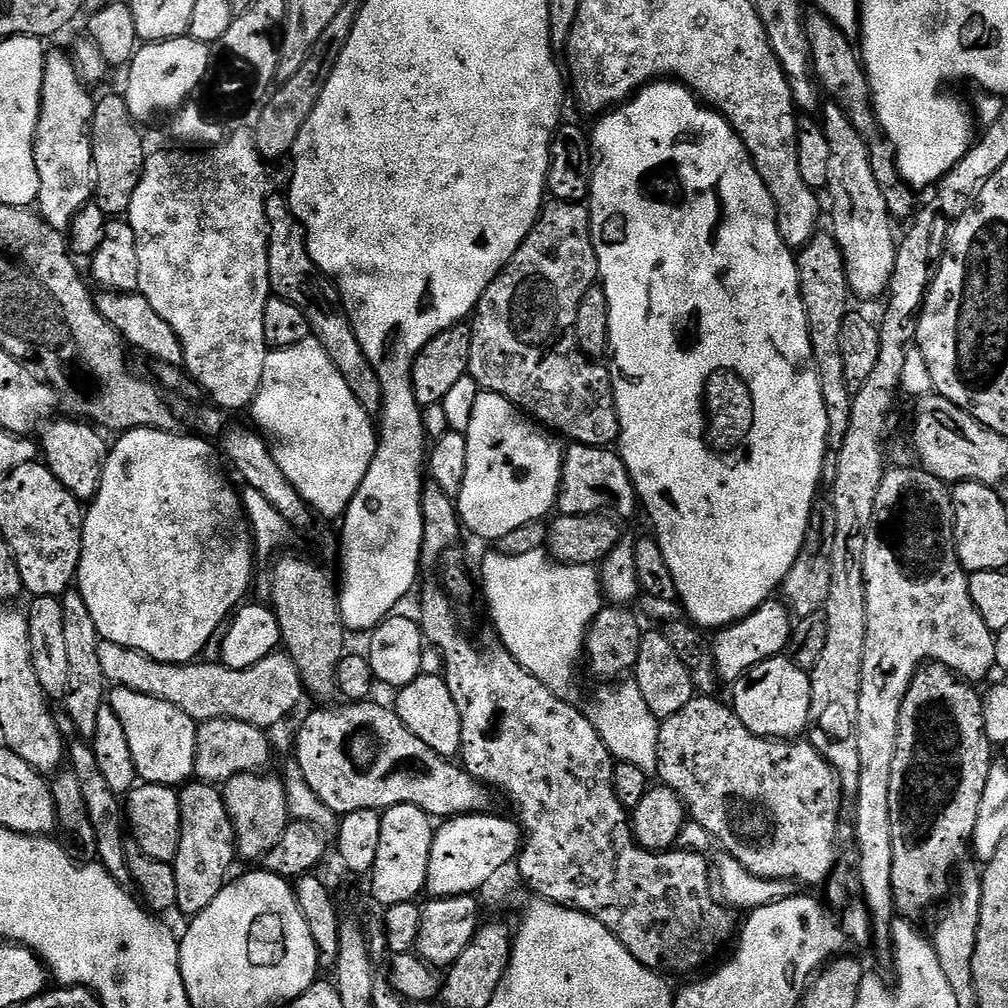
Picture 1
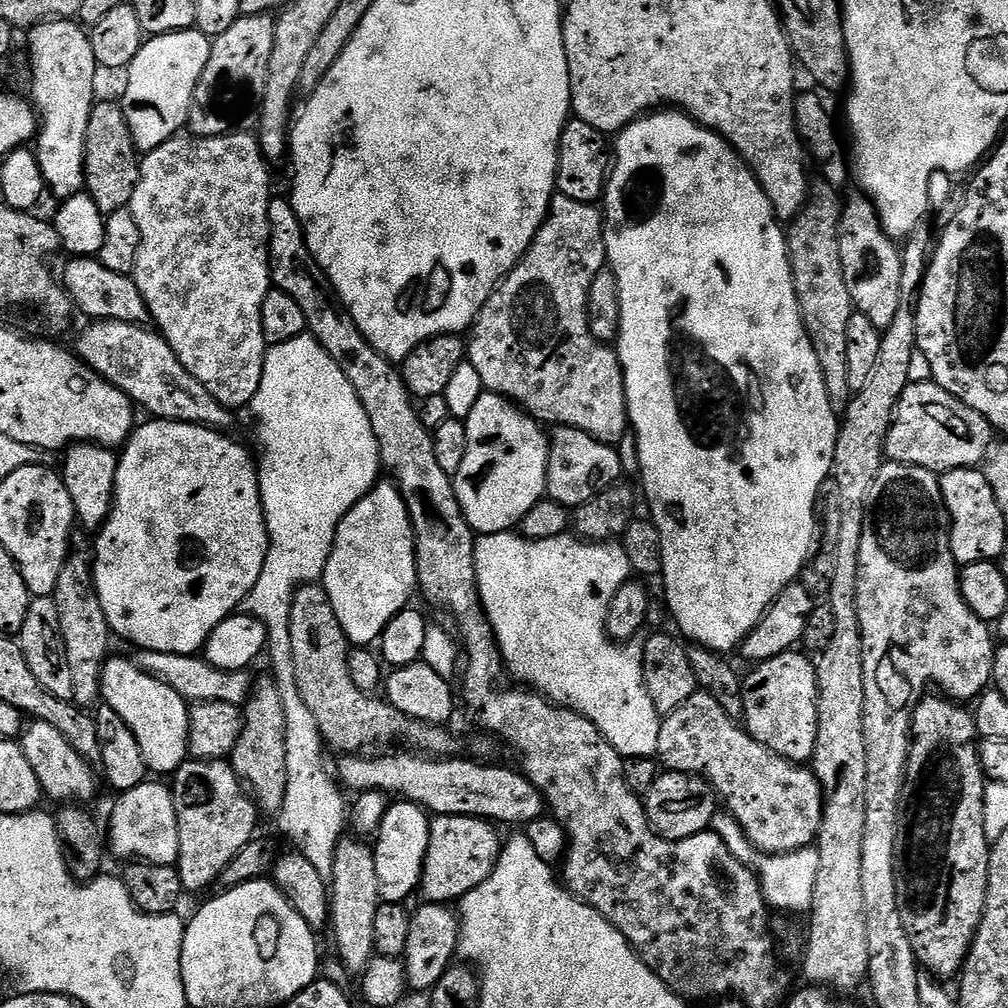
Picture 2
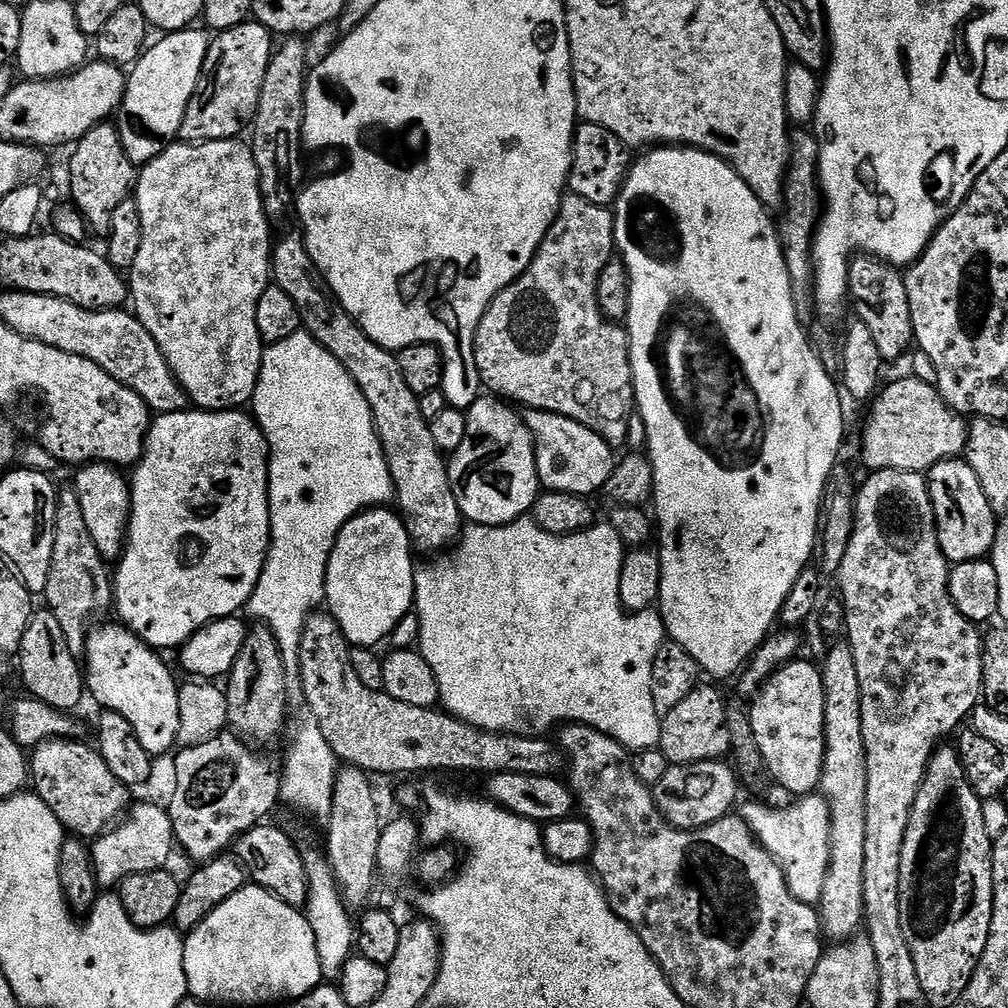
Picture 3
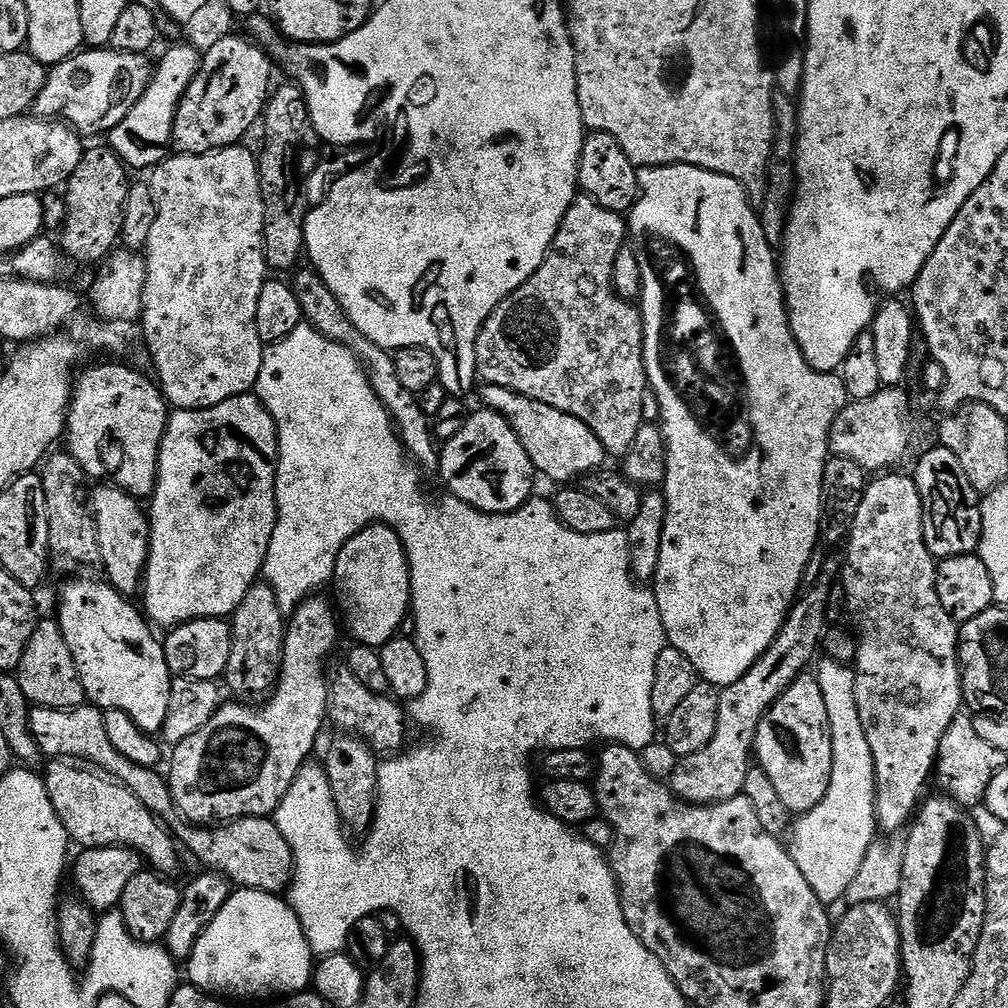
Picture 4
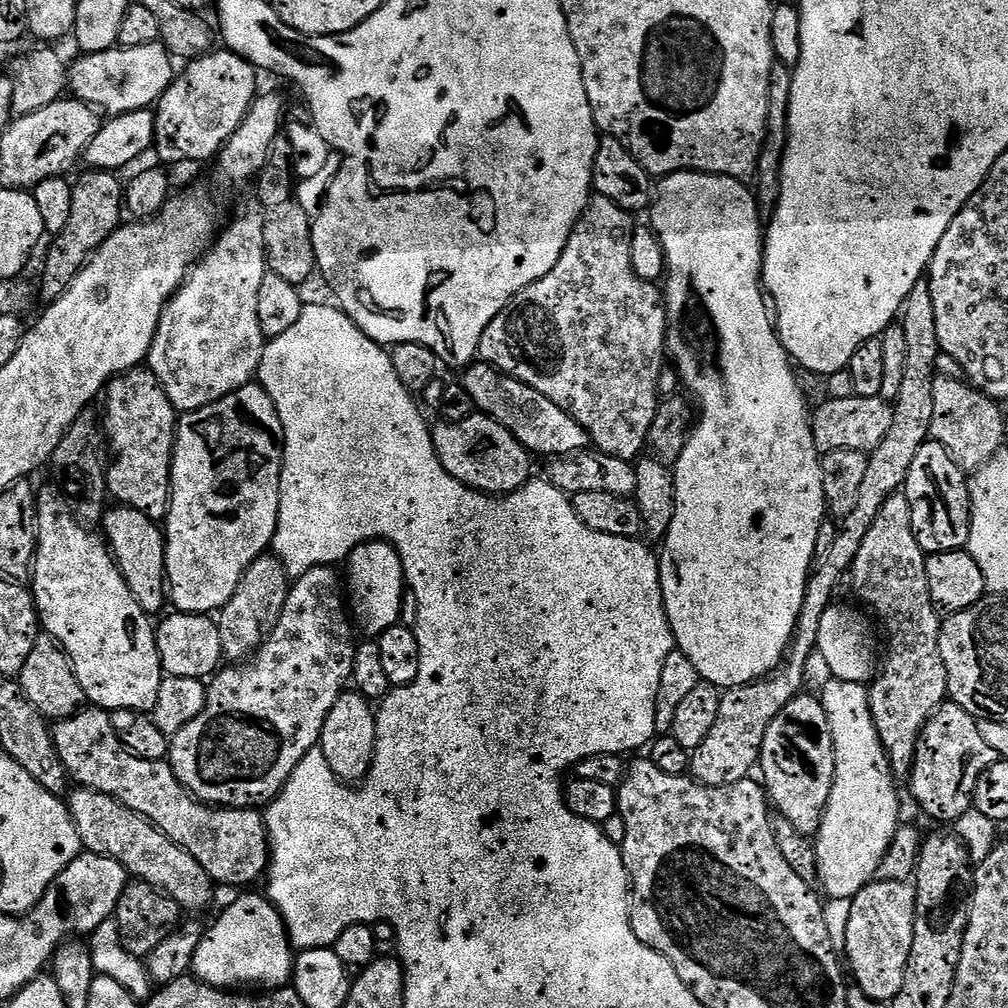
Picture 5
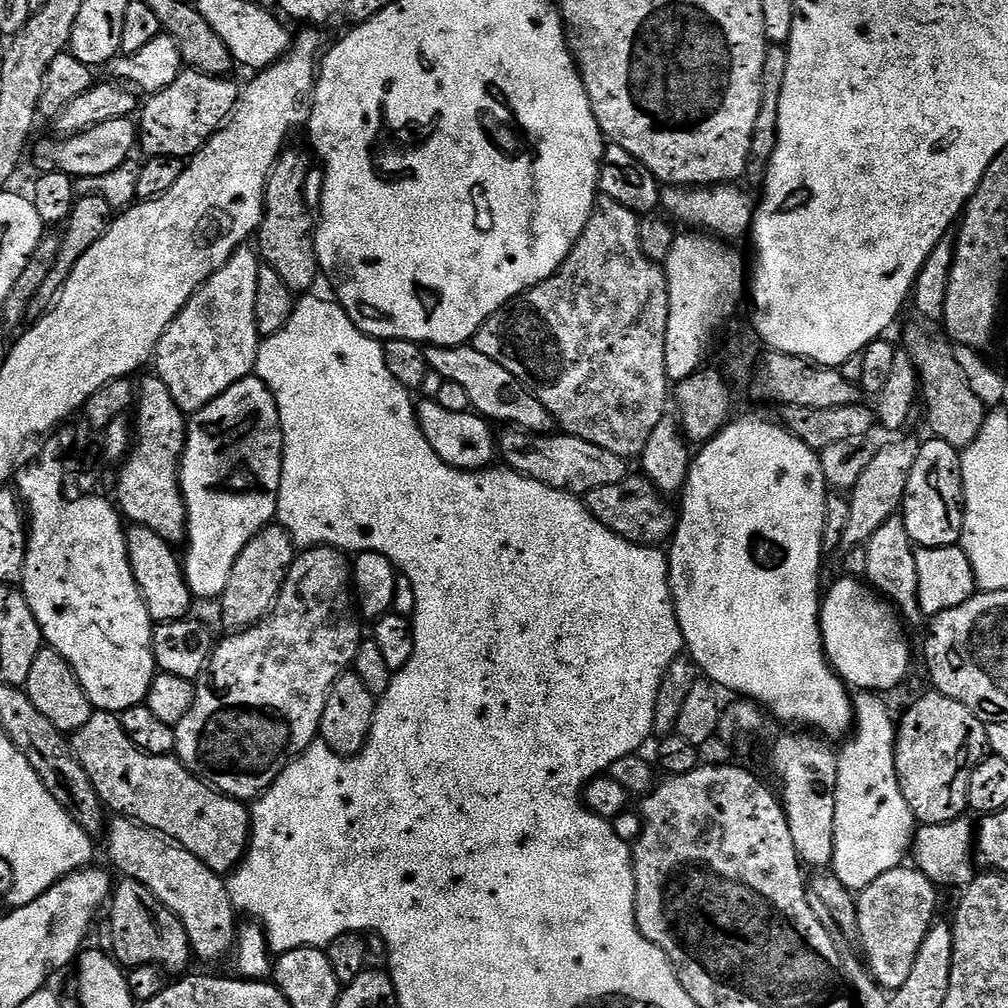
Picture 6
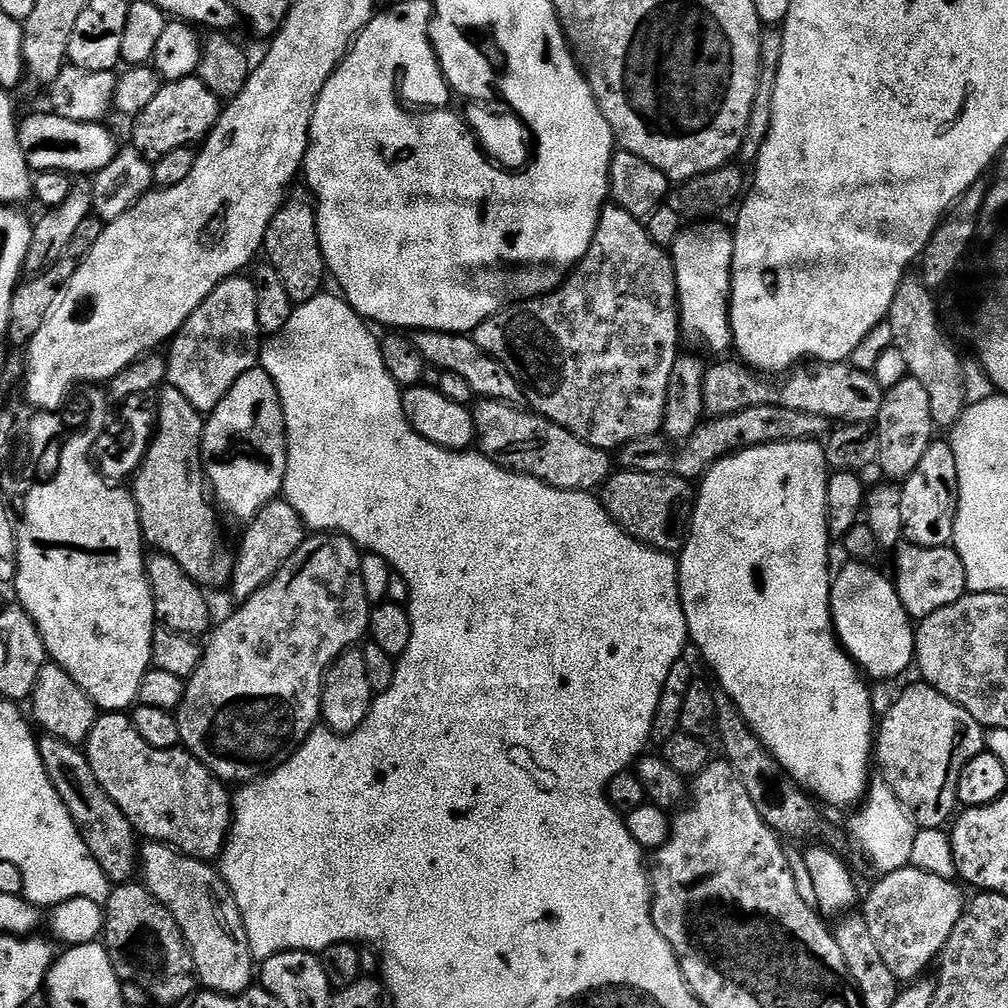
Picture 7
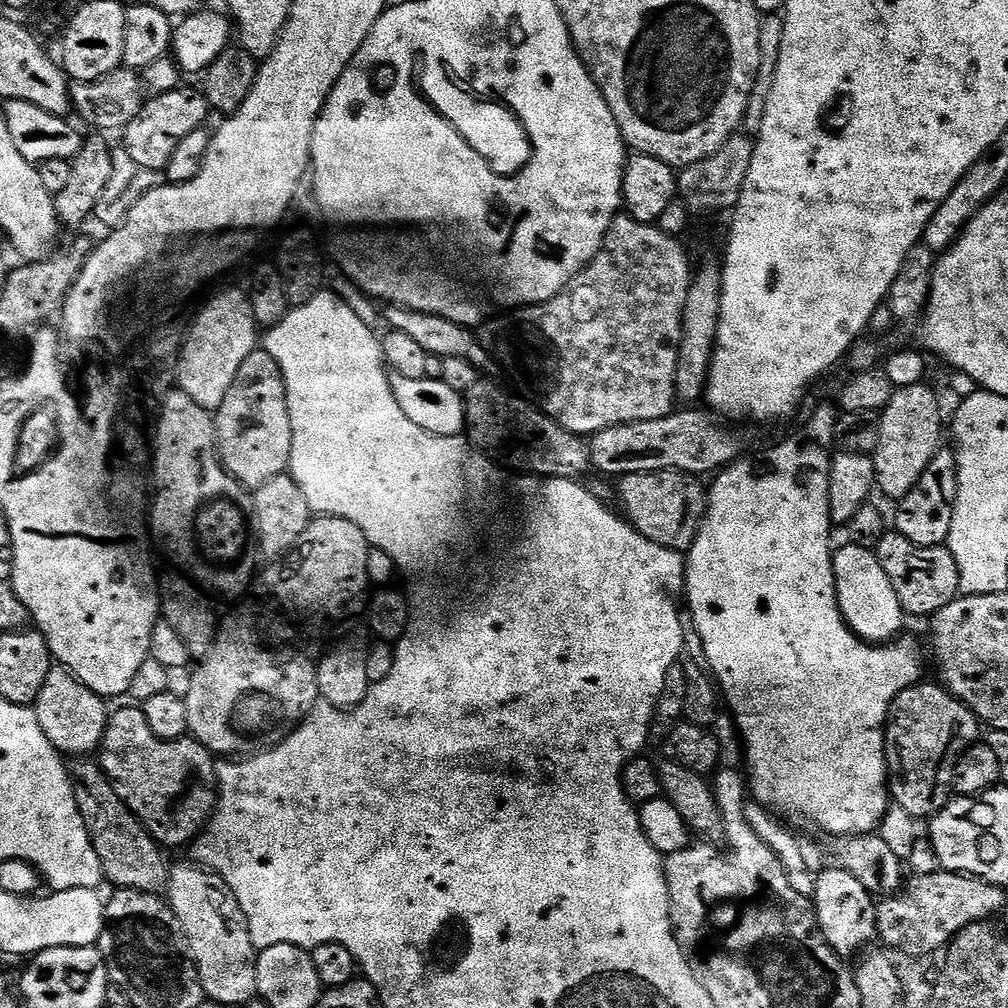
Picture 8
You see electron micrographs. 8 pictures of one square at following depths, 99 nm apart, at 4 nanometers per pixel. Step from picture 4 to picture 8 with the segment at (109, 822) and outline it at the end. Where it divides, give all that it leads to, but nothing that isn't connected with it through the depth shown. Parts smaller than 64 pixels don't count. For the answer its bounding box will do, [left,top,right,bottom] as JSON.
[166,867,258,1004]

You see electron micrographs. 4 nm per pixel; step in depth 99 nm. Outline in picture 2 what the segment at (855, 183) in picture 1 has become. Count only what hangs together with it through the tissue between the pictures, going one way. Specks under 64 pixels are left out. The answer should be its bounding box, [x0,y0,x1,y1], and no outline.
[840,194,902,329]

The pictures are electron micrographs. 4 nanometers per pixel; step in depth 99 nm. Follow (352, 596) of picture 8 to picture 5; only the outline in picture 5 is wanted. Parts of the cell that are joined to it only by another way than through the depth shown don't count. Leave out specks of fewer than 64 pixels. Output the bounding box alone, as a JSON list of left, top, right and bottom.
[167,566,357,809]

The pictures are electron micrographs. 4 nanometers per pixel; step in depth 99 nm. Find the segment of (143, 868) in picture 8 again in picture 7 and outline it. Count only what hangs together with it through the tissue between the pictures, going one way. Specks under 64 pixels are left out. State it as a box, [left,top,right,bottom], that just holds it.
[38,734,138,885]

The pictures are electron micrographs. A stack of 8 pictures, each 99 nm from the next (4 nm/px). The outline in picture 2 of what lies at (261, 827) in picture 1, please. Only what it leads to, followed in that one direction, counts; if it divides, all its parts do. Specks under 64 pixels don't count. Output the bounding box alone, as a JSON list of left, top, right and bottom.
[230,675,286,814]

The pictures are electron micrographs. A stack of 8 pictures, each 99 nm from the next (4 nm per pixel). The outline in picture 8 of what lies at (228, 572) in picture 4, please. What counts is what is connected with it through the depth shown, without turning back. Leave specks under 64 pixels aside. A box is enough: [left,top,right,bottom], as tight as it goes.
[214,351,292,490]

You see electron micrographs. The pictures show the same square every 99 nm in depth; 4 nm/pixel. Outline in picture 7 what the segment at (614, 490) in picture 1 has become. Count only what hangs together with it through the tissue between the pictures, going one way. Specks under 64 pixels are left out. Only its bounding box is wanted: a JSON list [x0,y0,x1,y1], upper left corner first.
[414,332,522,405]

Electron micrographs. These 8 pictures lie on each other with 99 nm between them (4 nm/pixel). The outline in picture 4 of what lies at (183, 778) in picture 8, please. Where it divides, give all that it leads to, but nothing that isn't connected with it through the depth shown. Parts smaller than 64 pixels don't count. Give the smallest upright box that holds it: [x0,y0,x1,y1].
[28,702,292,894]

